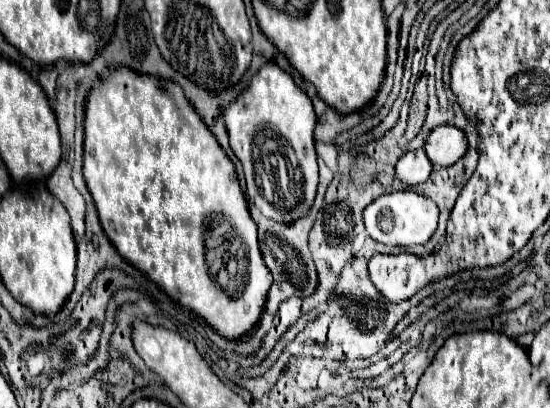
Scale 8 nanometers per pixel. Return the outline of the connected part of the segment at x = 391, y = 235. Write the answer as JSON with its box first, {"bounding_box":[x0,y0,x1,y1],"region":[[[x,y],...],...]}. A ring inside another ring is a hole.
{"bounding_box":[364,191,438,247],"region":[[[416,191],[386,193],[374,199],[364,209],[364,225],[368,235],[380,243],[400,245],[400,247],[418,245],[418,243],[426,243],[434,235],[438,225],[438,207],[430,197],[418,195]]]}

